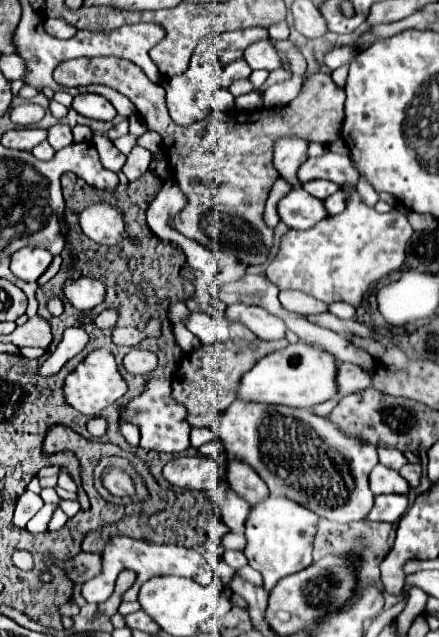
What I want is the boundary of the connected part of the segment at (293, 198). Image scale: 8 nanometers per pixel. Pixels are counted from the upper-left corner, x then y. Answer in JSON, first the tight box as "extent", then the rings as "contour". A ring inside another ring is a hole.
{"extent":[277,186,327,230],"contour":[[[295,186],[279,204],[277,204],[279,220],[293,230],[307,230],[315,226],[319,220],[327,218],[323,202],[307,194],[301,186]]]}

